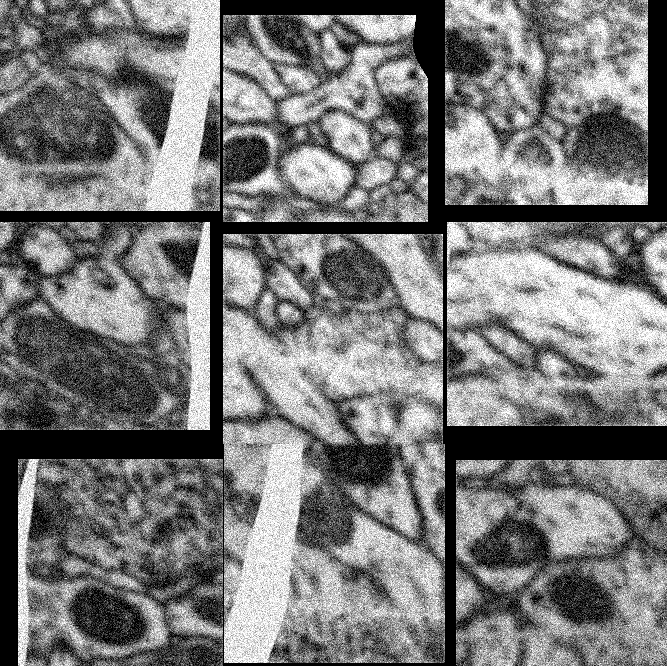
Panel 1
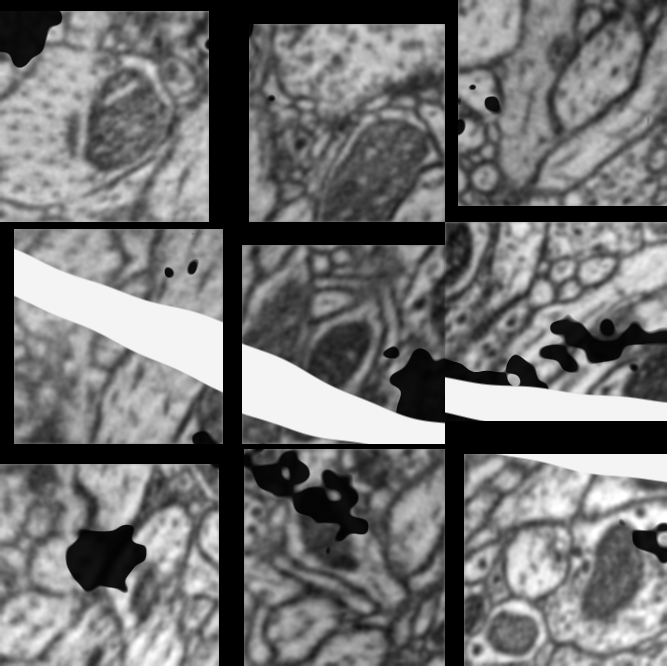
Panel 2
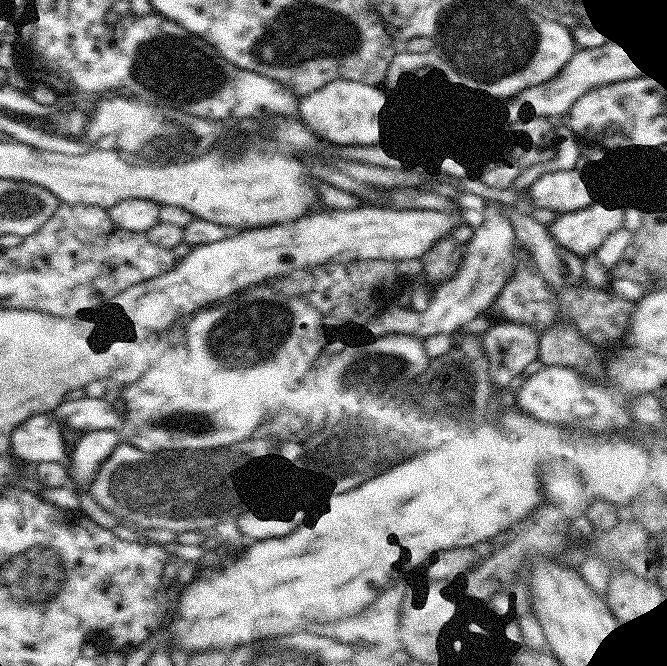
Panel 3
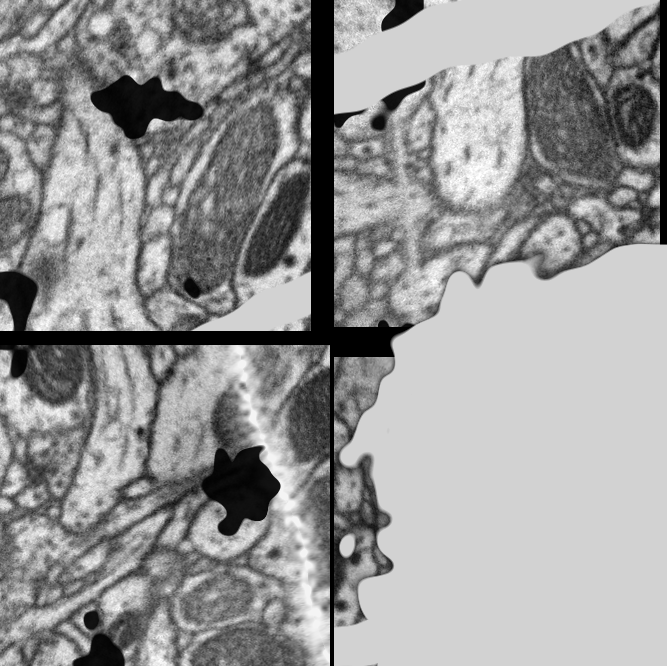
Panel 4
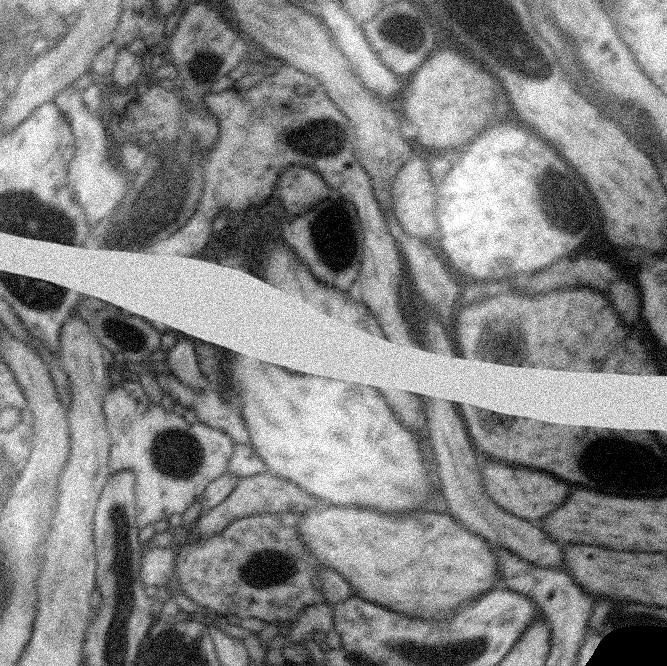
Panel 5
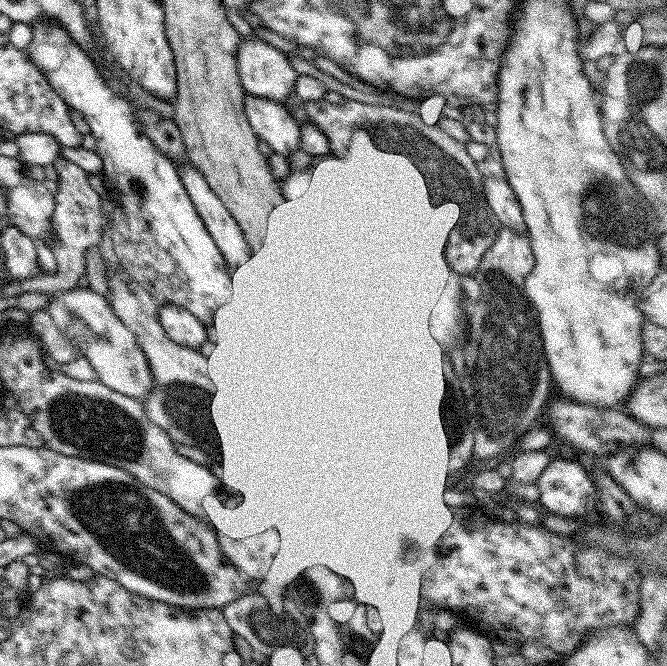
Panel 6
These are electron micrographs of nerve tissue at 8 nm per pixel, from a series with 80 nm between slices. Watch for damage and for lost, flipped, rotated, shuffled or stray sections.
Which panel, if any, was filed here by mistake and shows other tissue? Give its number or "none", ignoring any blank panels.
5

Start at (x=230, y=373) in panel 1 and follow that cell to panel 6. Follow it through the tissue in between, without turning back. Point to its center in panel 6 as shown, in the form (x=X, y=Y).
(x=137, y=33)

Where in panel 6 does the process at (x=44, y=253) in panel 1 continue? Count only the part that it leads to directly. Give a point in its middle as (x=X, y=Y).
(x=271, y=121)

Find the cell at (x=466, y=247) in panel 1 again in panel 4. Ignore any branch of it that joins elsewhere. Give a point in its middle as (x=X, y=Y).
(x=151, y=276)

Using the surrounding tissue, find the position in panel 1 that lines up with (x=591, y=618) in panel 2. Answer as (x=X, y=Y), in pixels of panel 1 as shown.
(x=505, y=73)

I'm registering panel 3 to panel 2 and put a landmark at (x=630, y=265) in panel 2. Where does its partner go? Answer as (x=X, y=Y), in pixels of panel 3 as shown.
(x=99, y=196)

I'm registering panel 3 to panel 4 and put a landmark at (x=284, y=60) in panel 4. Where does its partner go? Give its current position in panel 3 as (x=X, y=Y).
(x=63, y=489)

